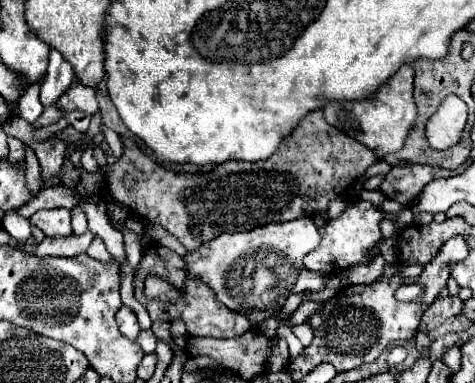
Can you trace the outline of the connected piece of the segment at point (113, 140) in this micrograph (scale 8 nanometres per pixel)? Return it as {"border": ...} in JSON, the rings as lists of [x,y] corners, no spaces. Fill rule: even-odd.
{"border":[[[102,127],[102,133],[104,133],[104,139],[106,139],[106,143],[108,143],[109,148],[112,149],[114,159],[116,159],[116,161],[120,161],[120,159],[122,159],[122,153],[124,153],[120,137],[118,137],[112,129],[108,129],[108,127]]]}

